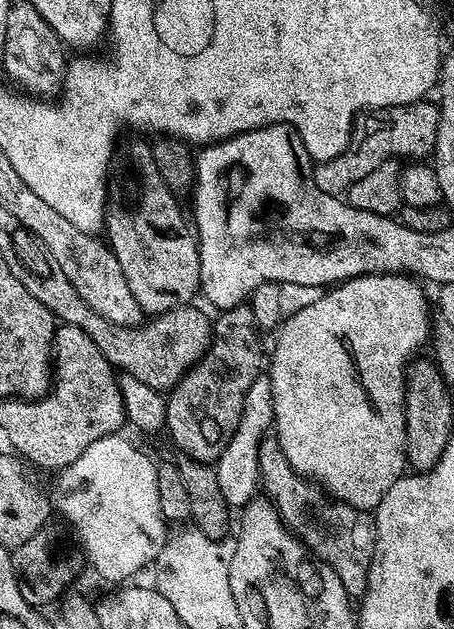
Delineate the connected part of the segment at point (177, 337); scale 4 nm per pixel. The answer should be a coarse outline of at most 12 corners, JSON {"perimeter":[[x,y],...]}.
{"perimeter":[[178,304],[105,330],[128,373],[177,380],[213,340],[211,318]]}

